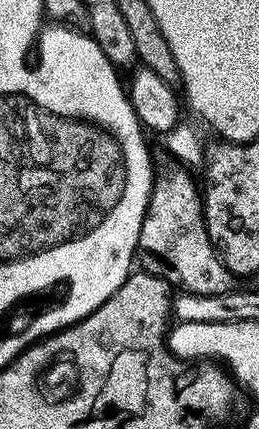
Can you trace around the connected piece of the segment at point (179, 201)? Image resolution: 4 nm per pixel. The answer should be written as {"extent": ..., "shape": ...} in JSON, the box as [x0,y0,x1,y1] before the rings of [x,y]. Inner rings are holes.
{"extent":[138,166,235,297],"shape":[[[173,166],[163,171],[161,168],[154,177],[154,188],[150,191],[150,203],[146,206],[138,238],[141,266],[175,288],[183,287],[186,290],[183,292],[194,297],[233,292],[235,276],[222,264],[206,232],[199,184],[198,187],[194,184],[190,176],[193,174],[185,166]]]}

